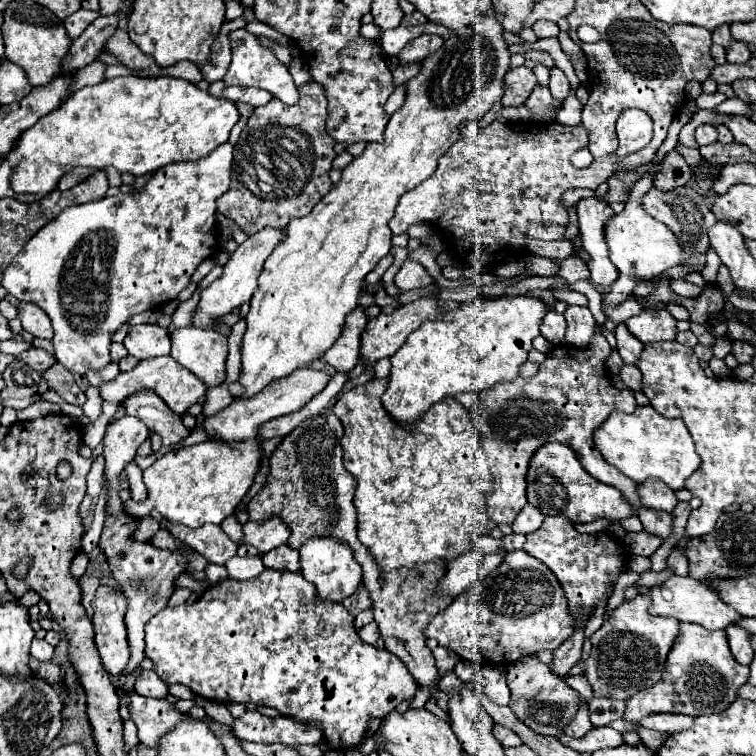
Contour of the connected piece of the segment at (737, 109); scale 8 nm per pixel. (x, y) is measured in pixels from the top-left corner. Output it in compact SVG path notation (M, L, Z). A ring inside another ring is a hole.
M740 98L726 100L726 102L722 102L716 110L720 110L720 112L728 112L728 114L744 114L744 116L752 116L752 114L754 114L752 106L746 104L744 100L740 100Z

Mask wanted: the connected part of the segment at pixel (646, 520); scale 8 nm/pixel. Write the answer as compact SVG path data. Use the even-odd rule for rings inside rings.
M642 508L642 512L638 512L638 518L644 526L646 532L660 536L662 540L670 538L672 534L672 516L660 510L650 510L650 508Z

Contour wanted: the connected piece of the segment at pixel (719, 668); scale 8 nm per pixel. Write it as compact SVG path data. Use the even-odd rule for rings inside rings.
M680 624L680 638L674 642L668 660L664 664L664 674L658 684L640 690L626 700L626 710L622 720L640 722L650 714L678 712L686 716L716 714L726 710L736 698L738 688L748 680L748 666L738 664L728 648L726 634L722 630L710 632L698 624Z

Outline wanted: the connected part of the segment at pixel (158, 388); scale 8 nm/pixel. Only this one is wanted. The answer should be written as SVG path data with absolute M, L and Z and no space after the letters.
M158 356L158 358L138 362L138 366L126 374L120 372L118 378L112 382L104 382L100 386L100 396L110 402L120 402L122 398L128 398L140 390L154 390L176 414L184 414L186 408L190 408L192 404L198 402L200 396L204 396L206 384L200 382L200 378L196 378L196 374L192 374L190 370L180 366L172 356Z

